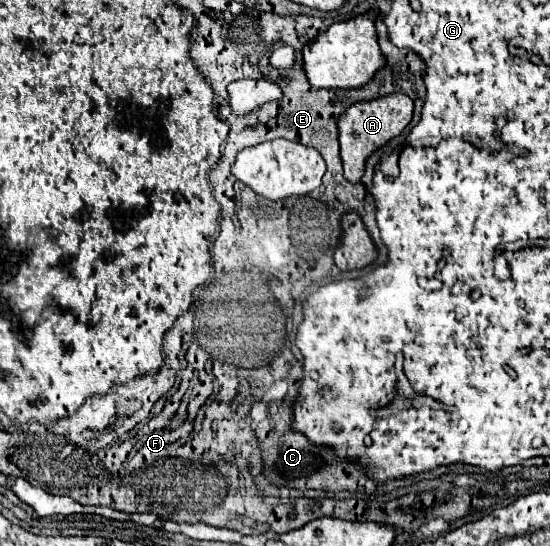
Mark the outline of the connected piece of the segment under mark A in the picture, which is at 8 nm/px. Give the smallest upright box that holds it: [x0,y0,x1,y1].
[339,95,413,185]

